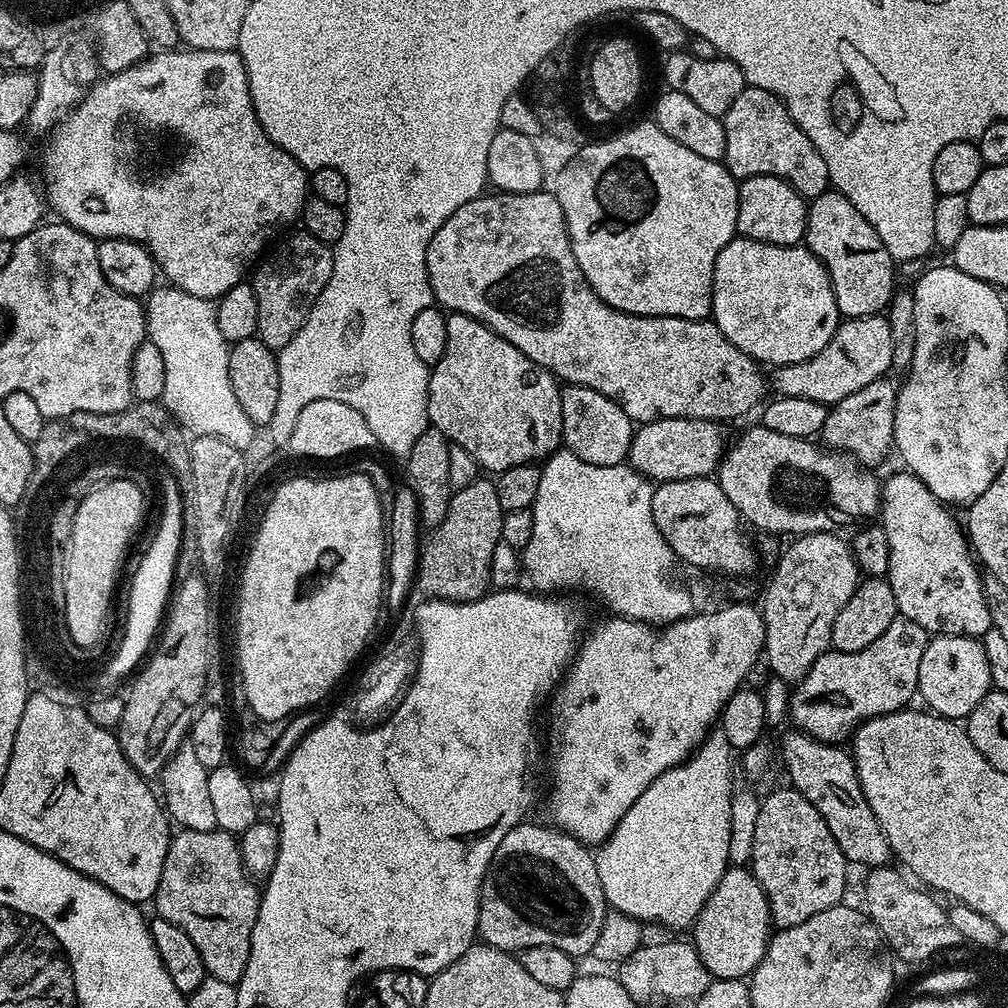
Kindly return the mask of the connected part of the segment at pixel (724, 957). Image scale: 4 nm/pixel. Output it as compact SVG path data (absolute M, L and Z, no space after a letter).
M729 867L718 882L714 894L698 914L690 932L701 962L708 974L718 980L744 980L764 957L770 939L772 916L768 913L768 899L762 886L747 867Z

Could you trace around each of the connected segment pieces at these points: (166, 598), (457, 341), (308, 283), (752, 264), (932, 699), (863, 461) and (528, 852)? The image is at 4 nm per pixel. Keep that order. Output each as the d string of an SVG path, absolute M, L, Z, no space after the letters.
M167 483L162 491L164 497L164 517L160 520L160 529L156 532L156 537L148 544L148 549L144 552L144 557L140 560L140 565L136 568L136 573L132 576L132 589L128 592L128 621L124 624L124 634L119 637L118 642L124 645L115 645L113 656L108 660L108 676L112 680L120 680L123 676L131 677L133 673L141 667L142 661L149 655L154 641L162 627L162 621L166 615L166 609L170 603L170 593L174 588L172 575L176 572L176 559L180 556L180 535L186 532L186 504L182 499L179 483Z
M454 312L448 316L446 322L446 350L442 350L442 358L438 363L431 365L430 368L428 377L428 418L431 427L442 430L442 434L447 440L462 446L462 450L467 450L485 473L499 474L510 470L514 466L543 462L561 447L564 438L562 402L560 401L561 389L556 377L551 372L547 372L542 366L538 366L530 358L526 358L526 354L522 354L522 350L518 350L518 346L506 342L506 338L502 338L494 330L487 328L481 320L475 320L462 315L460 312Z
M297 230L270 252L259 261L260 269L258 264L256 277L254 272L250 283L254 298L258 298L256 336L266 347L279 350L294 338L294 334L298 334L318 294L322 294L324 287L330 282L333 249L309 232Z
M733 238L726 246L722 246L722 250L714 262L711 319L718 326L718 330L722 330L725 338L734 346L738 346L738 350L742 350L742 354L746 354L750 359L764 366L767 366L767 364L772 364L771 366L793 364L794 362L802 362L806 358L818 354L818 350L822 350L822 346L826 346L826 342L830 342L830 338L836 332L836 328L842 323L842 317L838 310L838 302L834 298L834 290L828 277L828 271L824 269L823 262L813 252L808 251L807 247L804 246L767 244L761 240L746 240L743 238Z
M939 634L929 639L926 654L922 654L922 662L918 666L918 696L937 716L963 721L991 688L990 662L986 662L983 639Z
M881 378L870 382L870 386L862 386L862 390L854 390L850 398L842 398L842 402L831 405L828 410L828 417L824 423L822 440L827 447L845 453L852 457L857 464L869 469L876 470L876 467L888 456L888 451L893 451L894 445L894 414L896 413L897 385L891 384L891 379Z
M522 822L518 826L514 826L514 830L510 830L510 834L506 834L506 838L502 838L502 842L498 842L498 850L494 850L494 858L486 870L484 881L480 887L479 939L498 950L513 954L524 952L530 946L558 946L558 950L566 950L566 954L571 956L583 958L585 955L587 957L591 953L594 944L598 941L598 936L602 934L604 917L610 912L608 900L604 897L604 891L602 890L602 881L598 878L598 866L596 865L593 849L589 845L581 844L580 841L575 840L568 833L561 832L555 826L543 828L540 824L528 823Z

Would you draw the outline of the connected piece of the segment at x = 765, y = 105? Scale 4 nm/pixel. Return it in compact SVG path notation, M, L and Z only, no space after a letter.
M746 86L734 98L730 110L722 118L726 130L726 154L723 163L737 182L755 176L777 176L805 198L821 196L829 191L826 161L814 150L814 142L790 118L786 106L774 94L761 88Z

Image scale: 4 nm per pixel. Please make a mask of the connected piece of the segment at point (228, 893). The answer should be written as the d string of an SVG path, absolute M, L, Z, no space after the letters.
M180 830L177 833L168 842L162 878L154 897L155 915L166 922L174 922L178 930L190 934L190 942L198 946L208 976L218 978L218 982L237 985L242 974L246 974L261 889L245 870L240 845L233 833L219 830Z

